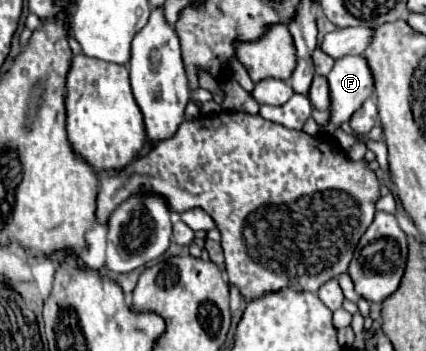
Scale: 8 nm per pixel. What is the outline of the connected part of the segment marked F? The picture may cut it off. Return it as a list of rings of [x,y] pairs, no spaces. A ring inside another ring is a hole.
[[[361,55],[343,57],[335,61],[335,67],[327,75],[329,81],[329,121],[325,131],[335,133],[343,123],[349,123],[351,115],[361,107],[361,103],[373,93],[373,75],[367,61]]]

